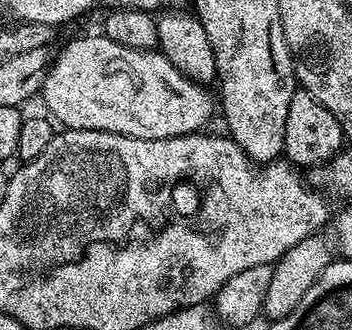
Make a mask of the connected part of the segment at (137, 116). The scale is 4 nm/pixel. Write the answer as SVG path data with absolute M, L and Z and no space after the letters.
M102 33L95 35L83 35L80 39L75 39L63 52L56 54L51 60L51 67L47 70L47 76L43 82L43 90L41 92L41 100L48 107L52 120L58 121L64 128L80 131L81 129L89 129L90 131L108 131L109 133L121 133L122 135L132 135L133 137L141 137L142 139L168 139L169 137L181 137L182 135L193 135L204 130L203 127L211 119L211 114L216 114L217 103L206 86L201 83L195 83L185 73L181 73L181 69L177 69L177 65L173 65L173 61L169 61L163 56L162 51L152 49L142 51L141 49L129 49L129 45L117 45L117 41L109 41L109 37L105 37Z

